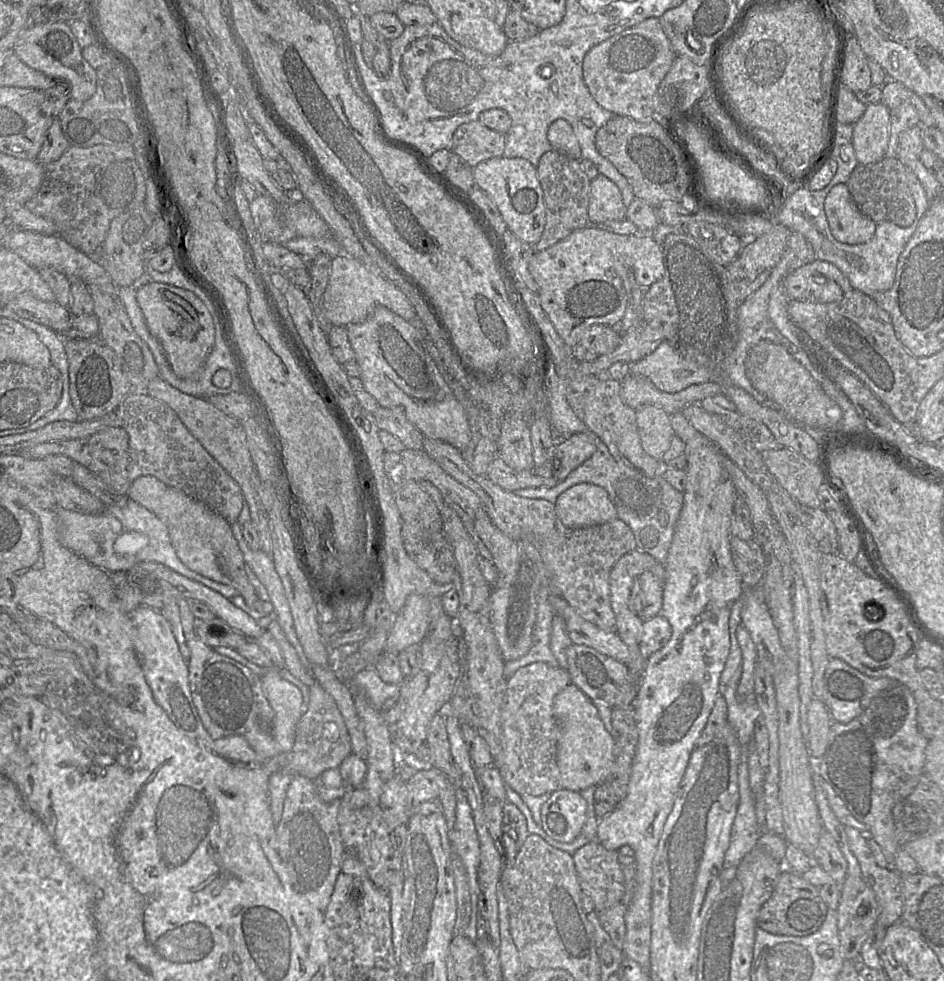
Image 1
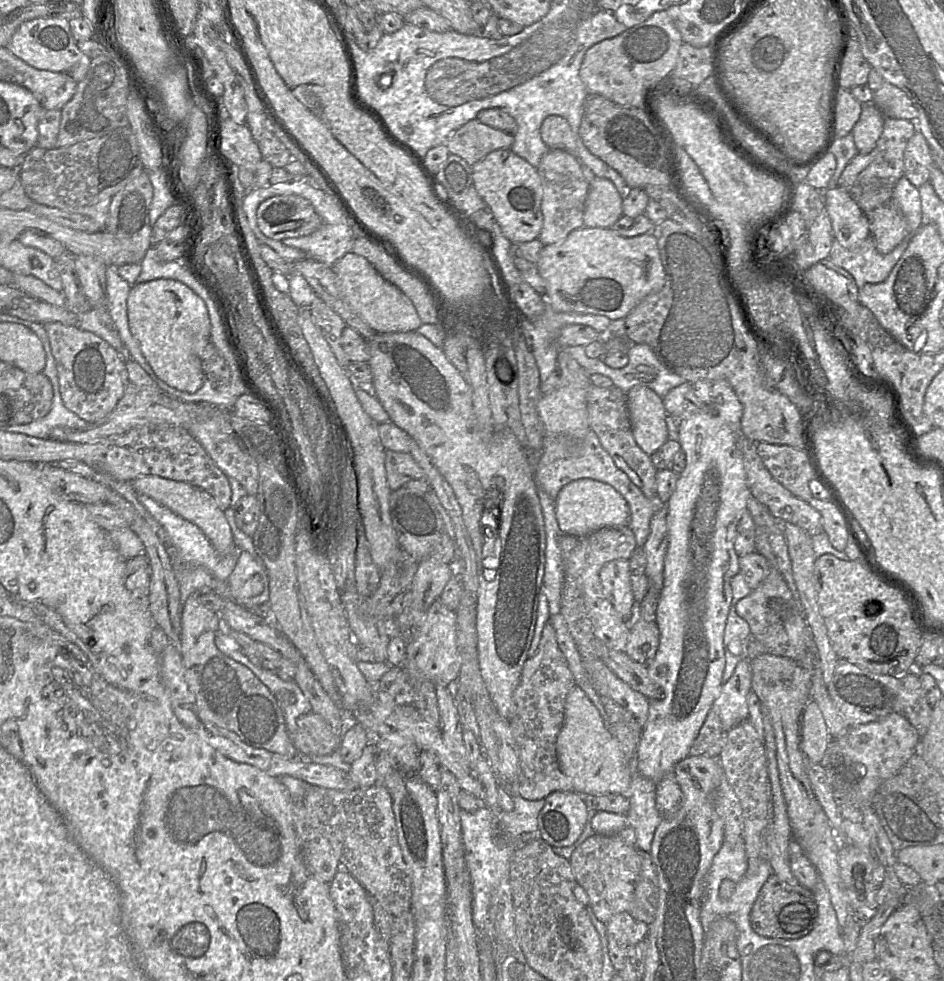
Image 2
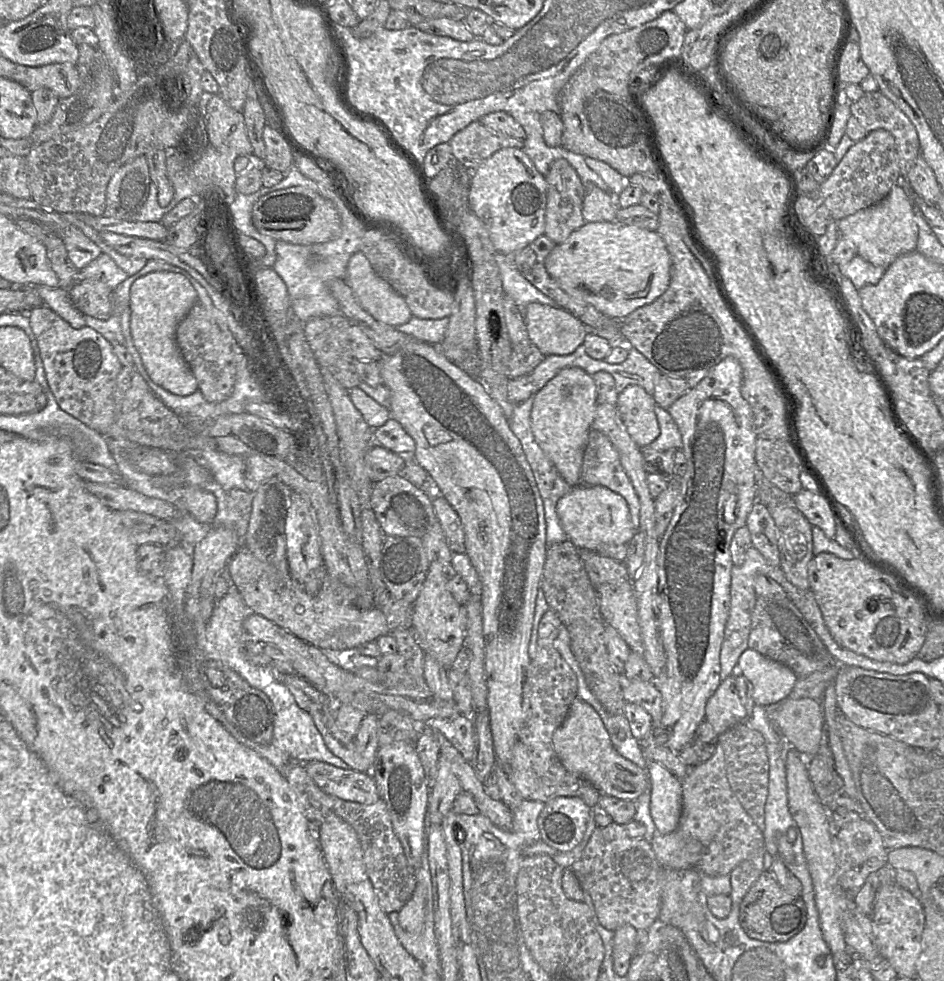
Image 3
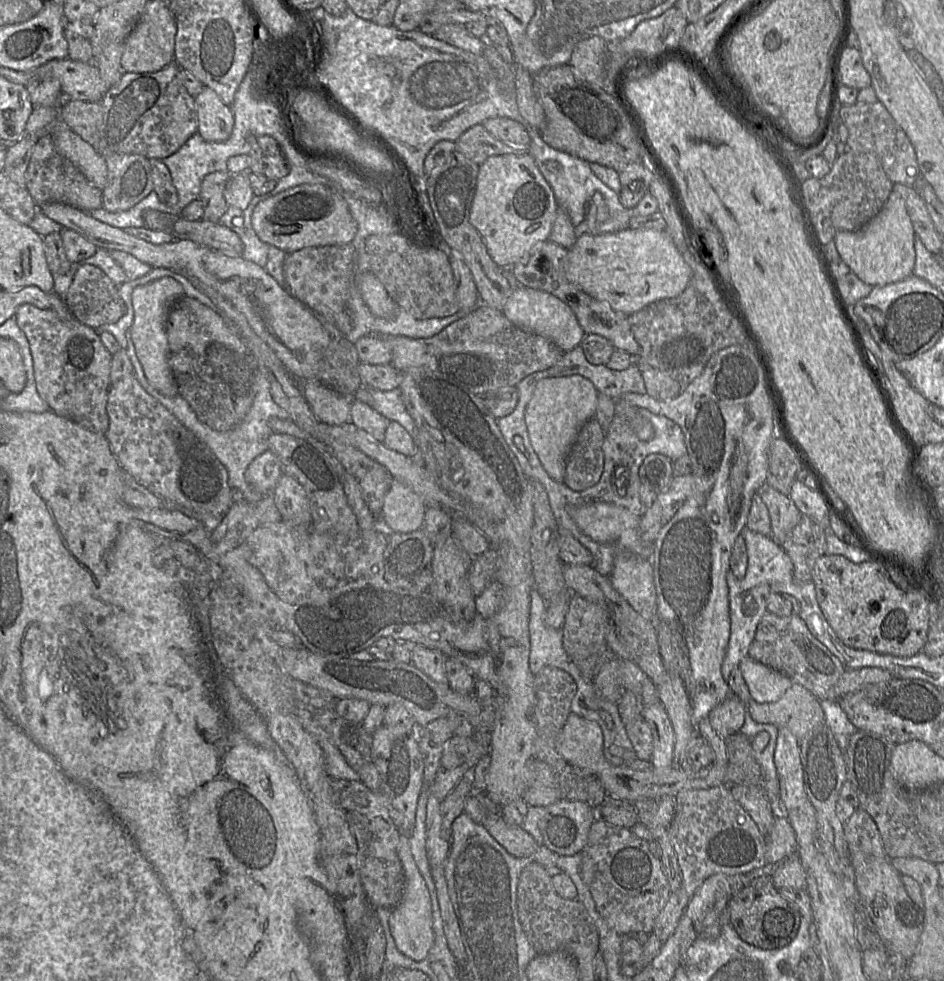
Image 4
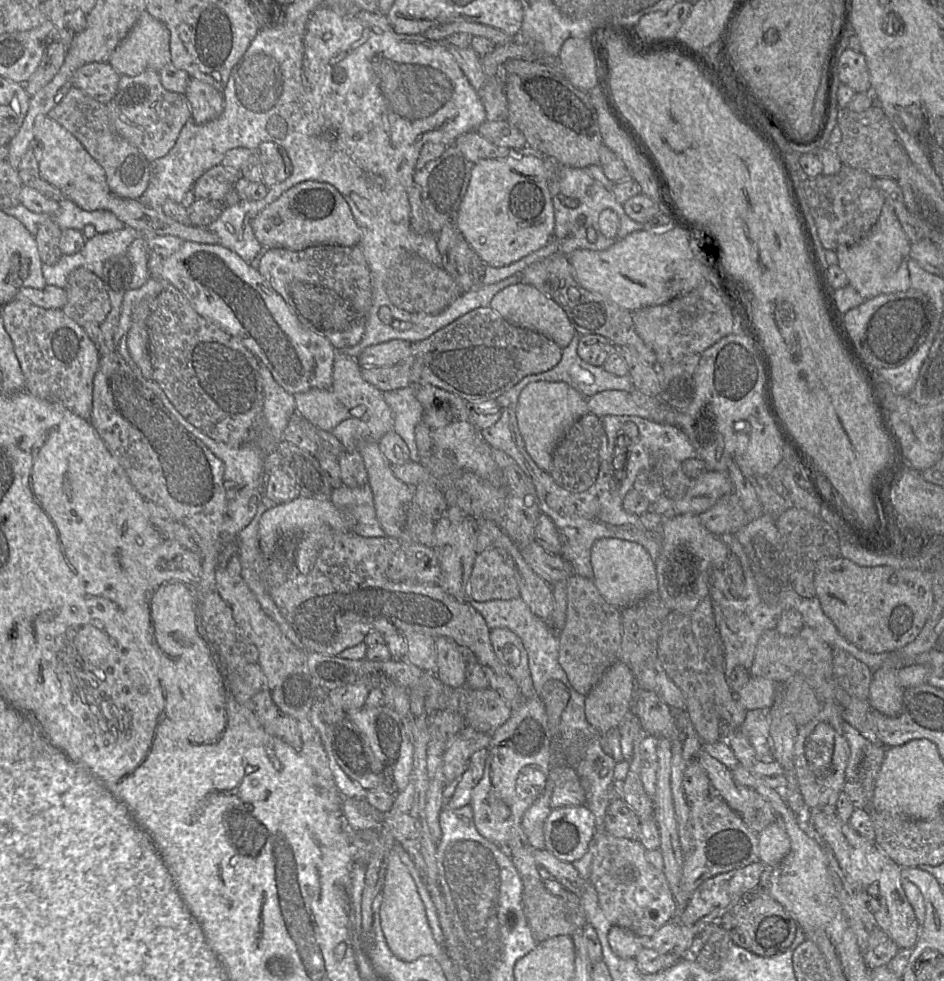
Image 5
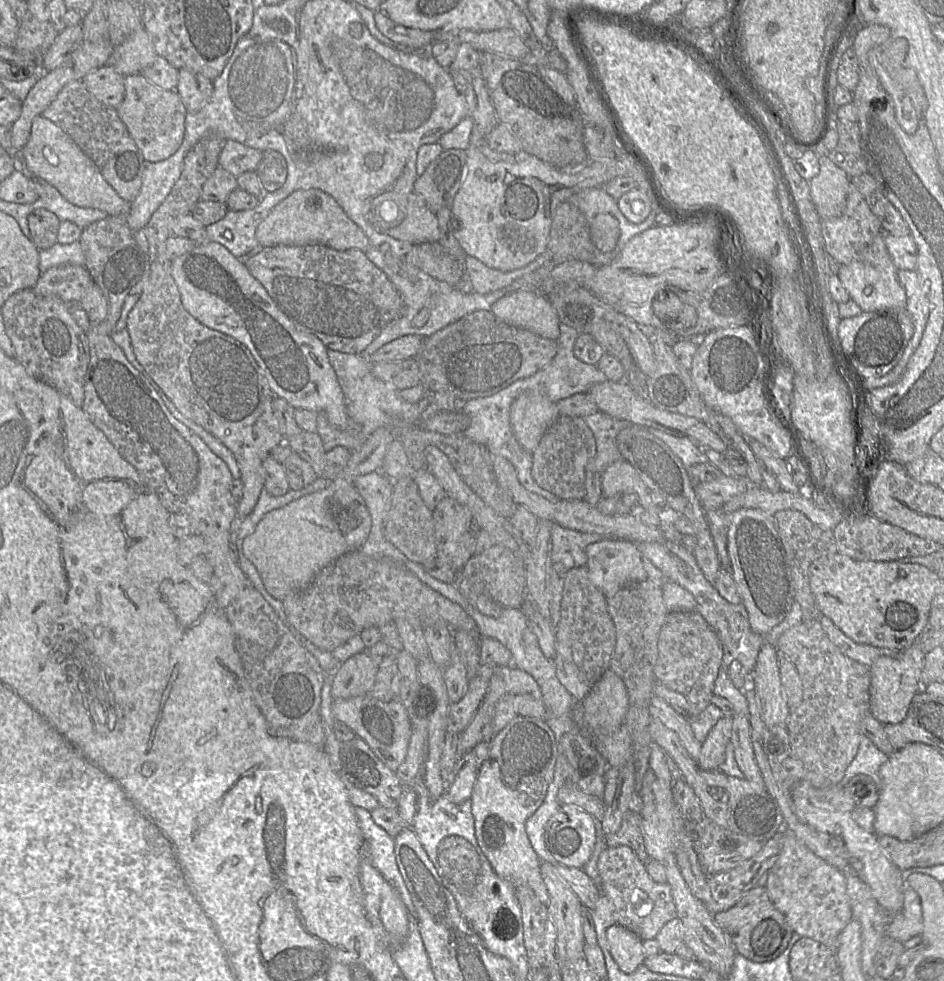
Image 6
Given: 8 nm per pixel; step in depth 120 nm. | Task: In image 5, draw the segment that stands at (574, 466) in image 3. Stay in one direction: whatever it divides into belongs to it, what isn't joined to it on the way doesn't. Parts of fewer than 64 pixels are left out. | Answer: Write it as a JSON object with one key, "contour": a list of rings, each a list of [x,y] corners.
{"contour":[[[537,381],[523,388],[516,406],[517,424],[526,451],[541,470],[549,473],[555,448],[570,427],[586,414],[587,398],[565,382]]]}

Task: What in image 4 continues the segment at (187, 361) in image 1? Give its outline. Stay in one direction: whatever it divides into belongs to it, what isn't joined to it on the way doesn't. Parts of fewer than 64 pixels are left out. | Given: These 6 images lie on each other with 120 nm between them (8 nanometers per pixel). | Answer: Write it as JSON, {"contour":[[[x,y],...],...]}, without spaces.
{"contour":[[[163,277],[137,286],[131,295],[134,318],[130,337],[136,356],[150,385],[161,394],[170,397],[178,395],[178,385],[169,362],[166,322],[171,308],[182,297],[184,297],[184,288],[172,277]]]}

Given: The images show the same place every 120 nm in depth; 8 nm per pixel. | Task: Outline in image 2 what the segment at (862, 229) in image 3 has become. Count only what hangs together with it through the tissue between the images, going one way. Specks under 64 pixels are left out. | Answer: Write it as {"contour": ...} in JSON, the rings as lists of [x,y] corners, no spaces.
{"contour":[[[888,203],[868,213],[870,237],[880,254],[891,252],[909,234],[905,217],[893,203]]]}

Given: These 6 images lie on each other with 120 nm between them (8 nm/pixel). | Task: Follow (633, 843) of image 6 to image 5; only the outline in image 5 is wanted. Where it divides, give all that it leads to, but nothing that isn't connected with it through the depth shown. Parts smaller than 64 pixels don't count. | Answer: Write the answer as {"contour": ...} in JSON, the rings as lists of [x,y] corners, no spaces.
{"contour":[[[622,798],[610,801],[603,824],[605,831],[614,837],[640,841],[641,820]]]}

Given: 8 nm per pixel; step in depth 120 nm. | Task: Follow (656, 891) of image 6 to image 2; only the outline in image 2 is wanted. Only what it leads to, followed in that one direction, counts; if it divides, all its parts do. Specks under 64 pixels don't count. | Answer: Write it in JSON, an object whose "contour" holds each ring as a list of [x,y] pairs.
{"contour":[[[594,833],[572,853],[570,866],[577,884],[588,895],[589,905],[599,921],[606,924],[615,914],[630,911],[641,870],[636,846],[624,843],[618,833],[614,836]]]}

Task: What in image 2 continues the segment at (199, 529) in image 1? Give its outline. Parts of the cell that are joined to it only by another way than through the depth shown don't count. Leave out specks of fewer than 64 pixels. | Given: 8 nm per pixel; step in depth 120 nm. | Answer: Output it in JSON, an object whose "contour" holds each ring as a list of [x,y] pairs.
{"contour":[[[157,475],[139,476],[131,482],[131,485],[137,493],[151,497],[174,513],[197,525],[218,553],[227,554],[236,547],[224,511],[207,491],[187,482],[171,480]]]}

